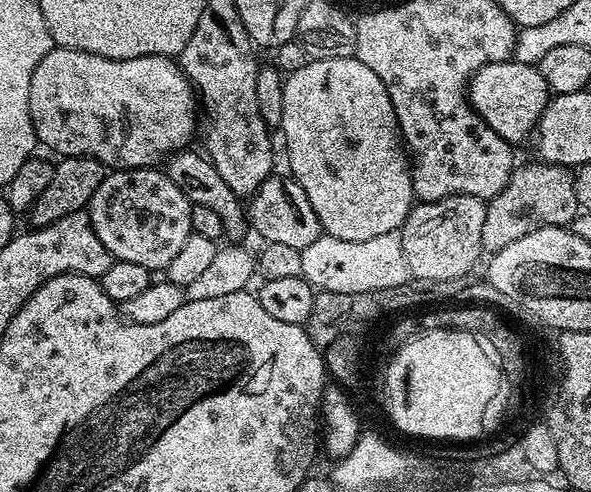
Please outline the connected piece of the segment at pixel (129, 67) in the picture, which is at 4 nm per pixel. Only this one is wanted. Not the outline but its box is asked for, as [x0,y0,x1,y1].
[28,48,200,170]

